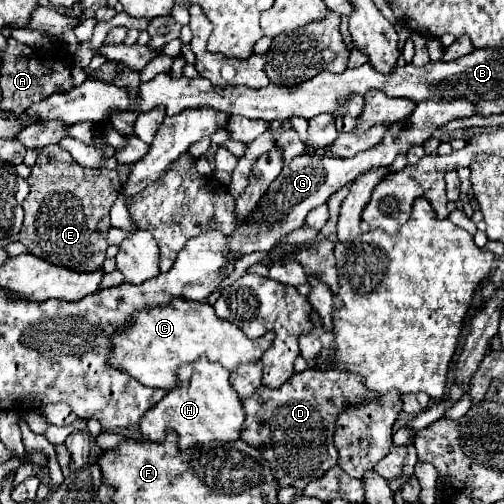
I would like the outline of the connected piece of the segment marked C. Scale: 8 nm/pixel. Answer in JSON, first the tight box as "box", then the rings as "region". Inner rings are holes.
{"box":[110,298,274,390],"region":[[[174,298],[174,302],[170,302],[168,306],[136,312],[132,322],[118,330],[110,366],[128,372],[144,386],[172,390],[174,386],[178,386],[176,370],[182,364],[190,364],[196,362],[200,356],[208,356],[230,370],[240,364],[258,362],[272,342],[274,332],[264,334],[260,342],[258,338],[246,338],[246,334],[242,334],[238,326],[226,322],[224,318],[218,318],[210,304]]]}

